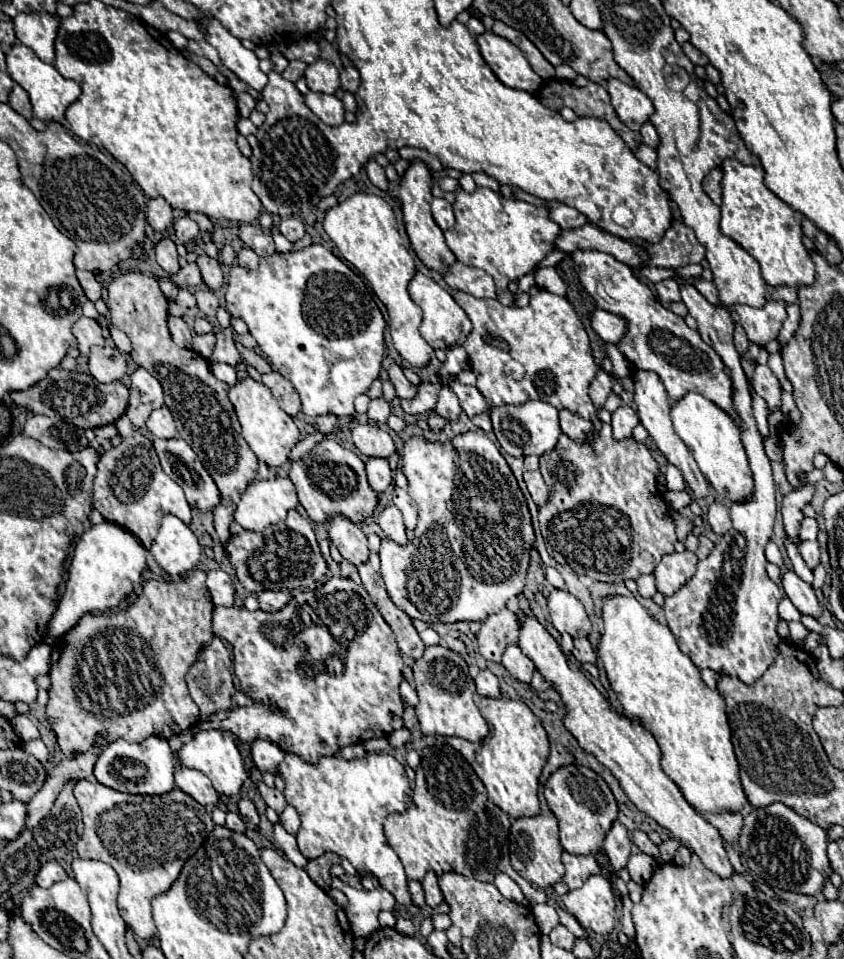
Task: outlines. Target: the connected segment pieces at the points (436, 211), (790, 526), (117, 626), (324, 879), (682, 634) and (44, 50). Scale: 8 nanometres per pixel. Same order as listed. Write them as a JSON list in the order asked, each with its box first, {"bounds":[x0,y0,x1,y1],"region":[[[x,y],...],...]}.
[{"bounds":[431,198,455,230],"region":[[[435,198],[433,204],[431,204],[431,212],[433,212],[433,218],[435,218],[435,222],[441,230],[453,228],[453,224],[455,224],[453,208],[445,198]]]},{"bounds":[781,484,815,546],"region":[[[805,484],[803,490],[791,490],[785,498],[783,498],[783,506],[781,506],[781,514],[783,514],[783,524],[785,524],[785,532],[787,536],[799,546],[799,528],[803,522],[803,506],[809,504],[813,500],[815,494],[815,484]]]},{"bounds":[47,570,213,756],"region":[[[195,570],[191,572],[185,580],[179,582],[165,582],[165,580],[147,580],[143,586],[141,596],[137,598],[135,604],[131,604],[125,612],[117,612],[117,614],[85,614],[79,624],[69,630],[63,638],[57,638],[53,644],[53,652],[51,652],[51,670],[49,670],[49,678],[51,678],[51,688],[49,688],[49,702],[47,702],[47,722],[51,724],[55,736],[57,736],[57,744],[61,746],[65,756],[75,756],[75,754],[83,754],[89,752],[93,746],[107,746],[119,738],[127,740],[127,742],[143,742],[149,736],[163,736],[165,740],[185,734],[187,730],[191,730],[197,722],[199,722],[199,708],[195,706],[193,698],[189,696],[187,690],[187,682],[185,682],[185,674],[191,666],[191,662],[197,658],[197,652],[207,646],[207,642],[211,642],[213,638],[213,630],[211,630],[211,598],[205,586],[205,572]]]},{"bounds":[305,852,339,890],"region":[[[327,852],[327,854],[319,856],[319,858],[309,860],[309,864],[305,866],[305,870],[307,870],[309,878],[311,878],[319,888],[327,890],[327,888],[329,888],[329,882],[331,882],[329,868],[331,868],[333,864],[337,864],[337,862],[339,862],[339,856],[333,854],[333,852]]]},{"bounds":[663,284,783,684],"region":[[[683,284],[681,286],[681,300],[685,302],[689,314],[697,320],[699,324],[699,334],[701,338],[721,356],[725,368],[729,370],[729,378],[733,384],[733,406],[735,412],[739,414],[739,430],[741,430],[741,442],[745,446],[745,452],[749,456],[749,466],[753,472],[753,480],[755,480],[755,488],[753,494],[749,498],[745,498],[743,502],[735,502],[731,506],[731,520],[733,520],[733,528],[723,534],[723,538],[715,544],[715,550],[705,558],[699,560],[697,564],[697,572],[695,576],[673,596],[665,598],[663,610],[667,616],[667,626],[669,630],[675,634],[679,648],[683,654],[687,654],[691,658],[691,662],[697,668],[711,668],[719,674],[731,674],[731,676],[739,676],[741,682],[745,684],[753,684],[775,660],[777,654],[777,646],[781,642],[779,634],[777,634],[777,624],[779,624],[779,612],[777,606],[783,598],[781,588],[767,576],[767,558],[765,558],[765,544],[769,542],[771,534],[773,534],[773,522],[775,522],[775,484],[773,484],[773,476],[771,476],[771,460],[765,454],[763,448],[763,438],[757,430],[757,422],[753,416],[753,396],[751,396],[751,388],[749,388],[749,378],[741,368],[741,356],[735,350],[733,344],[733,320],[731,314],[723,308],[723,306],[713,306],[709,304],[693,286]]]},{"bounds":[13,14,59,62],"region":[[[17,14],[13,18],[17,40],[29,46],[43,62],[55,62],[55,36],[59,20],[51,14]]]}]

